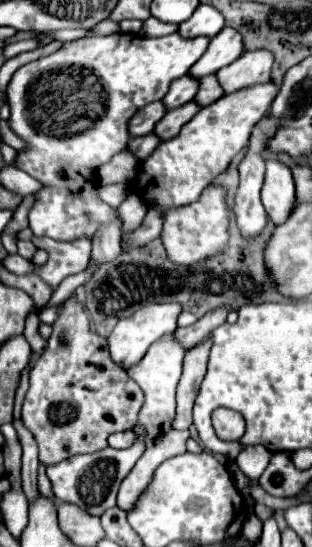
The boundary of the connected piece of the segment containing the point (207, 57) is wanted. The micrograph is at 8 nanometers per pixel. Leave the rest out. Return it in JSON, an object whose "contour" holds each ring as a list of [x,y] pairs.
{"contour":[[[224,28],[218,36],[210,38],[208,50],[202,54],[202,58],[190,68],[188,76],[204,78],[208,74],[216,74],[220,68],[232,64],[242,54],[242,36],[234,28]]]}

